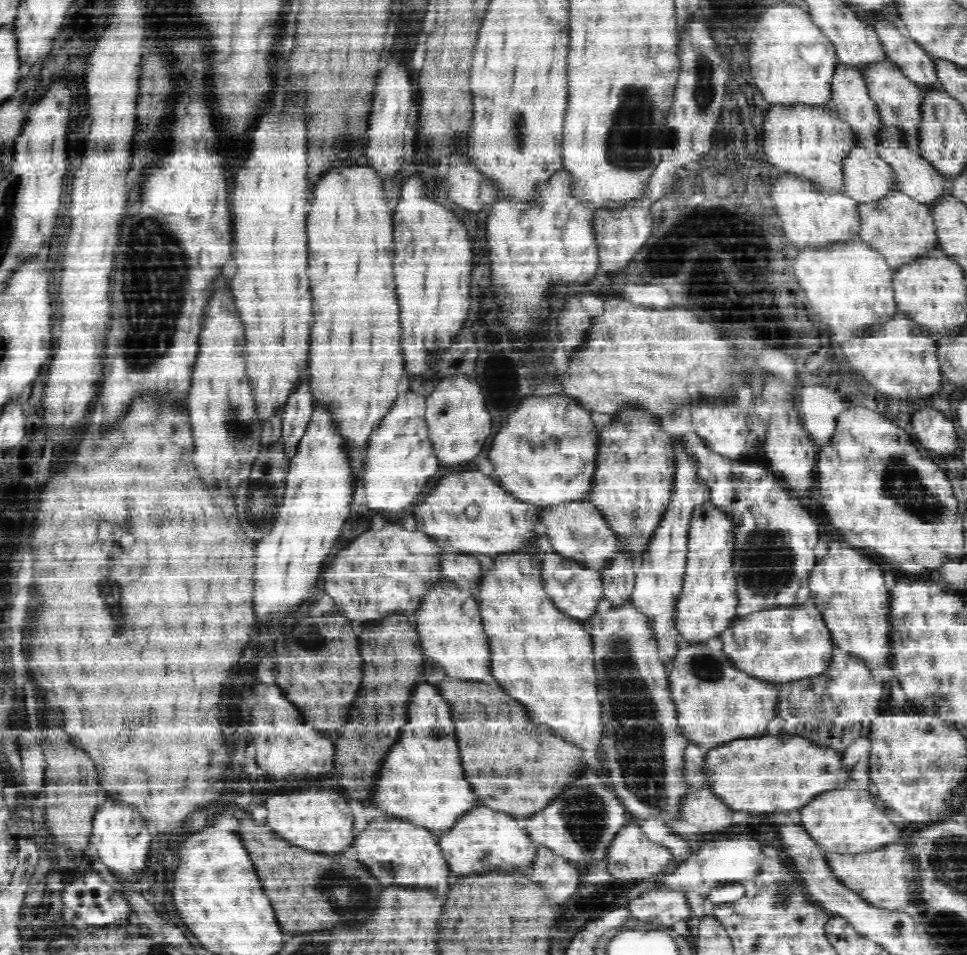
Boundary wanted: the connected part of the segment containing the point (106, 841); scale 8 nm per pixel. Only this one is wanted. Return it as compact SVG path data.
M106 802L104 808L96 813L91 842L96 847L104 866L126 884L134 884L142 878L150 856L152 837L148 830L140 832L140 826L144 828L144 820L140 820L140 816L136 816L134 810L128 810L128 806L116 806L116 802Z

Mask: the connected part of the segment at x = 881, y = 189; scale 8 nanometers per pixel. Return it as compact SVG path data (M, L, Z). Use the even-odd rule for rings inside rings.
M856 146L844 163L845 193L860 205L887 200L896 191L895 170L877 153Z

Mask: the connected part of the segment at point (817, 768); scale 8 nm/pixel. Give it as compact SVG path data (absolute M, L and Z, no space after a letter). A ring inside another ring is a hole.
M786 732L777 735L760 735L739 738L714 747L708 754L705 773L708 788L712 788L734 811L749 813L766 812L774 824L783 822L799 824L801 810L816 796L846 788L852 776L850 768L844 768L844 750L834 750L827 743L815 742L803 735Z

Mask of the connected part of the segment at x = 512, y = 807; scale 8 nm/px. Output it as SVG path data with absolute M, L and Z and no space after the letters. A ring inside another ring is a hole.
M444 680L438 684L440 690L444 690L444 696L448 702L452 705L452 710L455 713L456 730L460 730L460 750L463 760L463 766L466 766L466 770L470 770L476 778L474 784L478 784L478 778L480 778L480 786L476 786L476 794L480 796L480 805L486 806L486 808L492 808L492 810L502 810L502 812L508 812L508 814L514 814L514 816L532 816L532 814L539 813L540 810L547 809L546 806L552 806L552 802L556 798L562 796L572 782L578 782L578 778L584 778L582 774L588 772L590 768L590 761L586 757L586 750L583 747L578 746L574 742L568 742L567 739L561 736L554 736L551 733L551 729L548 725L538 723L531 719L526 707L516 700L512 695L508 694L499 684L478 684L478 682L460 682L460 680Z

